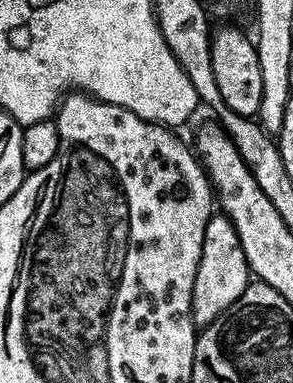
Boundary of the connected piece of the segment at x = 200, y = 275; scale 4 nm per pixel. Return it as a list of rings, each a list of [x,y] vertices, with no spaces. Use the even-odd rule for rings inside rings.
[[[225,214],[211,216],[204,230],[204,246],[200,250],[200,266],[196,270],[196,282],[192,286],[192,314],[198,326],[211,324],[224,310],[244,294],[247,284],[251,283],[252,273],[244,258],[240,238]]]

